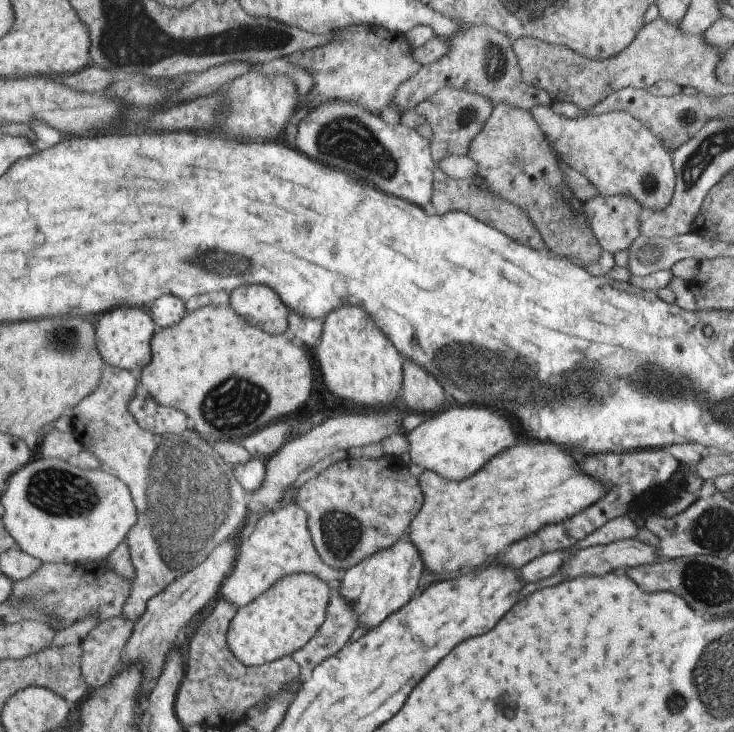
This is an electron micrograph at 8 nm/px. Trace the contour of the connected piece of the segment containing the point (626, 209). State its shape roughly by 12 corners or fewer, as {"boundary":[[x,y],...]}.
{"boundary":[[627,196],[581,204],[601,250],[625,250],[645,210]]}

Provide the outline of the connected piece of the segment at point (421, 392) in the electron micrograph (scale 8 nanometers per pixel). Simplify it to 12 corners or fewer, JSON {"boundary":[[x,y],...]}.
{"boundary":[[405,358],[403,400],[417,414],[449,406],[443,382]]}

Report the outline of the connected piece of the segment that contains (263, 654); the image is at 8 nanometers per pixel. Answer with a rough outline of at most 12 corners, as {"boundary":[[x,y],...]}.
{"boundary":[[279,580],[229,628],[249,668],[301,652],[325,626],[331,584]]}

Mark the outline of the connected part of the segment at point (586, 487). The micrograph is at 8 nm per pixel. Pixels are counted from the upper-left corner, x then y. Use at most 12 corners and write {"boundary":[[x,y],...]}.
{"boundary":[[521,442],[469,480],[425,470],[411,538],[439,576],[603,500],[569,452]]}

